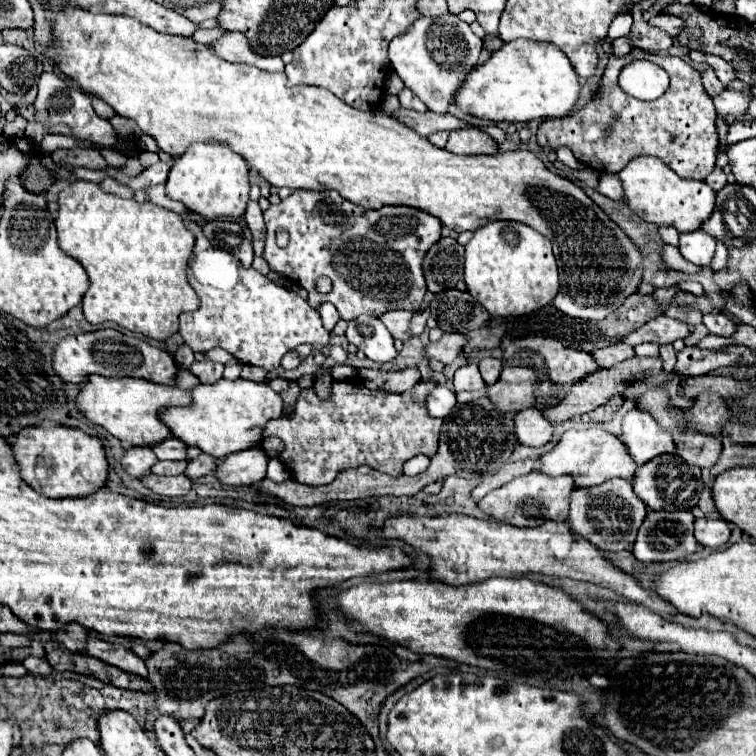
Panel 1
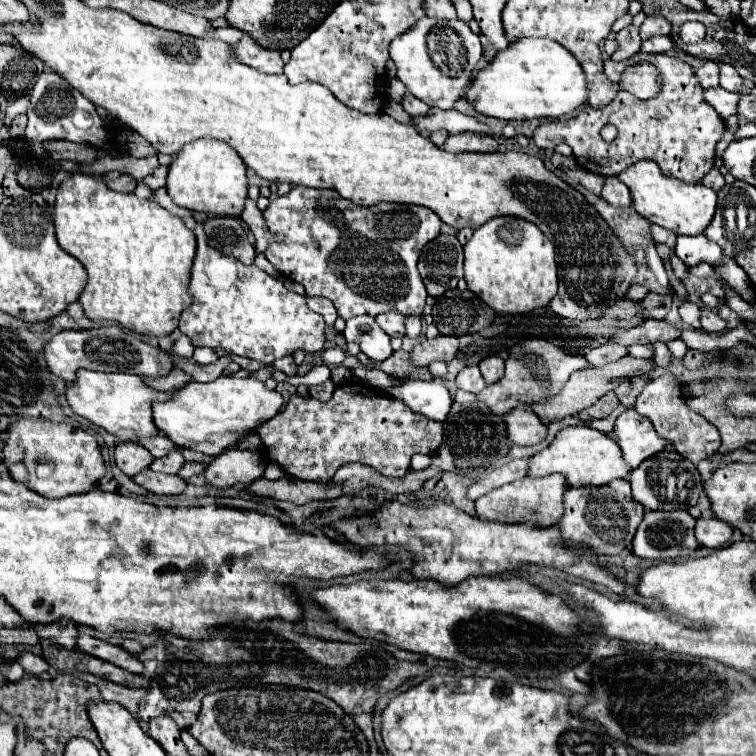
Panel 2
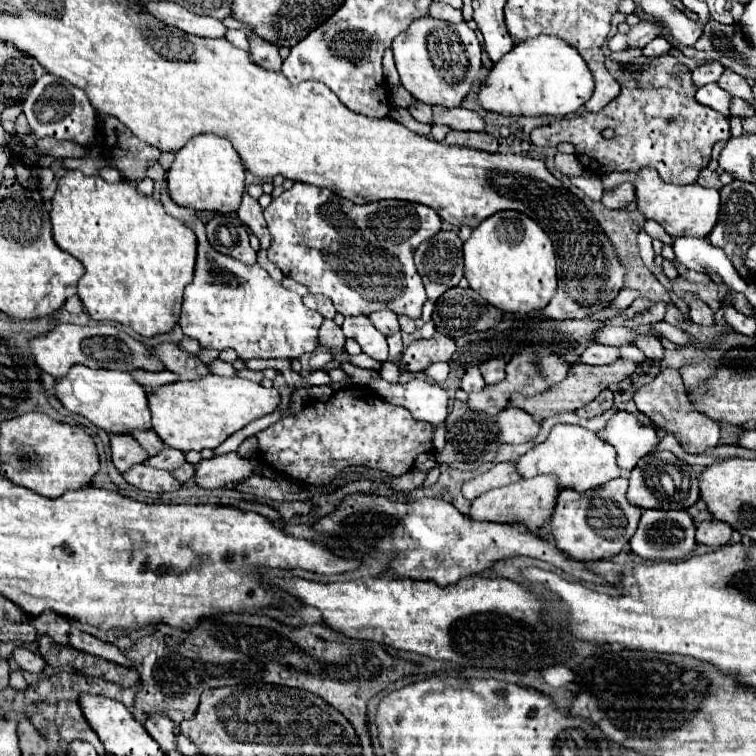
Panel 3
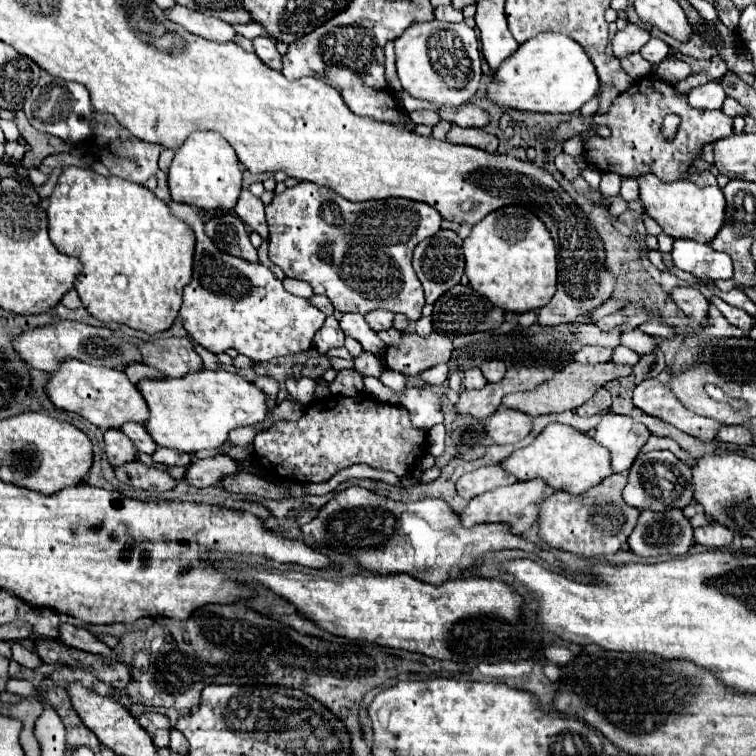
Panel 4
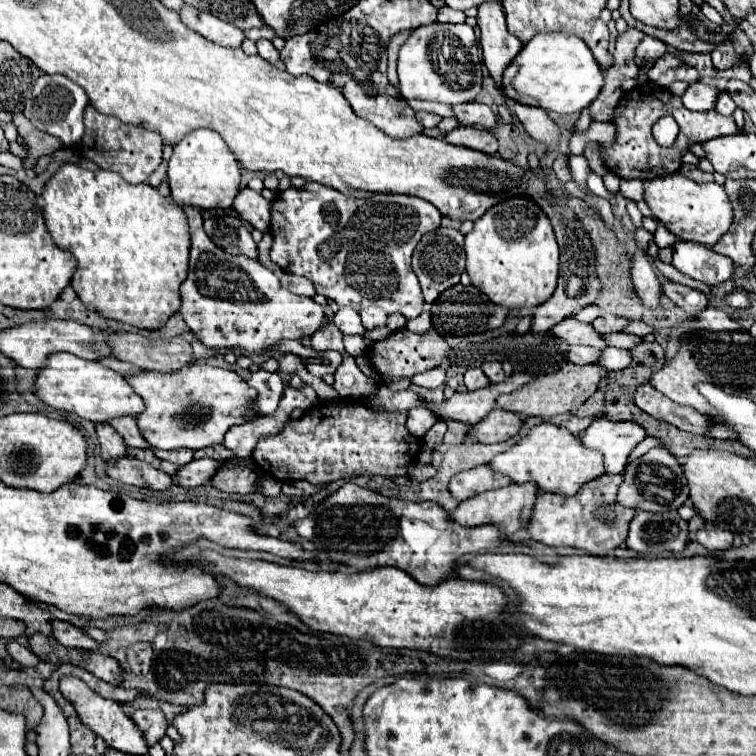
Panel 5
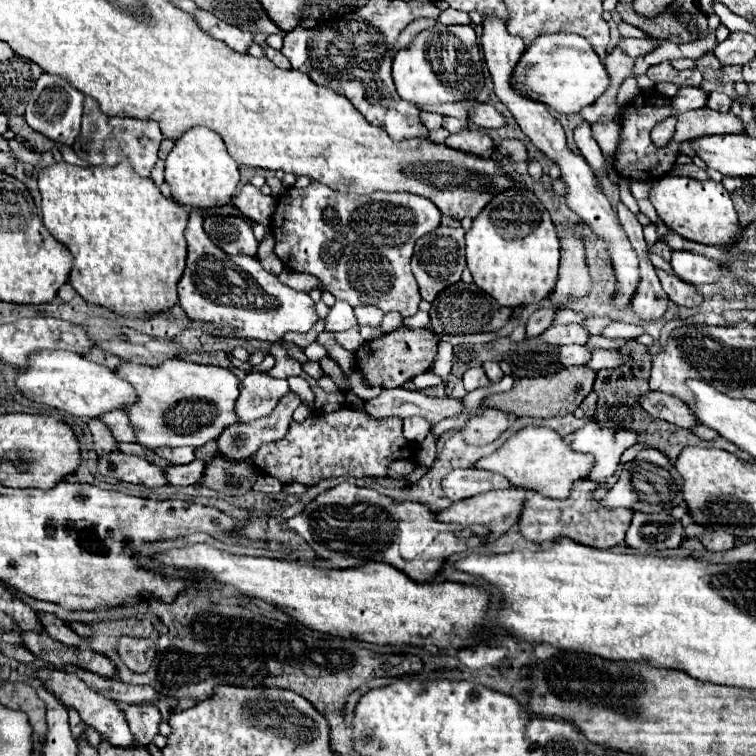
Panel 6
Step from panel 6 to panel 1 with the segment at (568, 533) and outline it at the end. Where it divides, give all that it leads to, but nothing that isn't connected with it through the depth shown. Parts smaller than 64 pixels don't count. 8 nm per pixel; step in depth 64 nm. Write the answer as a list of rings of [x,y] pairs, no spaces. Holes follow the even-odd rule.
[[[612,478],[594,488],[576,488],[570,496],[570,528],[574,534],[584,536],[596,548],[606,552],[620,552],[634,544],[640,524],[644,522],[646,506],[634,494],[632,482]]]

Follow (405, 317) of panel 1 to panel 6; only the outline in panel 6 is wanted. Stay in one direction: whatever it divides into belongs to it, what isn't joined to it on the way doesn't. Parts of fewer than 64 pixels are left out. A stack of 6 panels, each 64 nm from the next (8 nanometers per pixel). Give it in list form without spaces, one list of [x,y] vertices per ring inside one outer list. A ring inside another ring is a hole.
[[[358,306],[354,308],[360,326],[380,326],[384,312],[376,306]]]

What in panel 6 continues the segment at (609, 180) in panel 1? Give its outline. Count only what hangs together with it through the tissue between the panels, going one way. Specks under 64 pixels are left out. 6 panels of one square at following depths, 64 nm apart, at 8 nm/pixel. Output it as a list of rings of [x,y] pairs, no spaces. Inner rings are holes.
[[[630,180],[628,188],[630,188],[630,192],[632,192],[632,196],[636,200],[648,198],[648,194],[650,194],[650,184],[648,182],[642,182],[642,180]]]

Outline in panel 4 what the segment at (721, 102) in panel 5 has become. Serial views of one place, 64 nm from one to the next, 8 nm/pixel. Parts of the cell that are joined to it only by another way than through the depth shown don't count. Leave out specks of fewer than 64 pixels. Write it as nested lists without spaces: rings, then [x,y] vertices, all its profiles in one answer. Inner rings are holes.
[[[726,98],[724,106],[722,106],[722,112],[728,114],[728,116],[732,116],[732,118],[734,116],[746,116],[748,114],[748,110],[744,106],[740,106],[740,102],[734,100],[734,98]]]

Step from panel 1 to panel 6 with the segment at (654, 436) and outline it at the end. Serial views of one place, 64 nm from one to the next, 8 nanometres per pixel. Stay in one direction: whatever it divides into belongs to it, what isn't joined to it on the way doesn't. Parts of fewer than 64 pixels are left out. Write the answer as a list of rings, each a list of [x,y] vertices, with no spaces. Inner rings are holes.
[[[592,420],[582,430],[570,434],[570,438],[570,446],[576,452],[596,456],[594,468],[588,478],[600,482],[618,470],[624,450],[638,442],[638,432],[630,428],[608,428]]]

